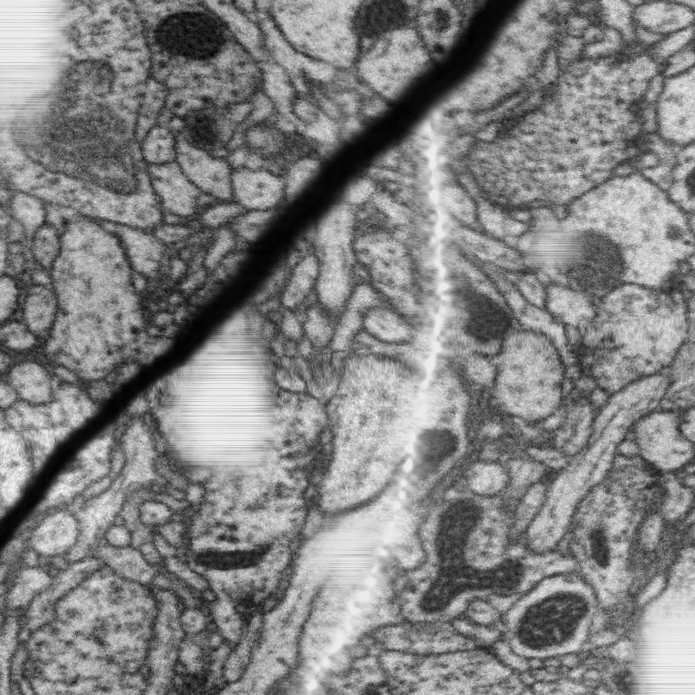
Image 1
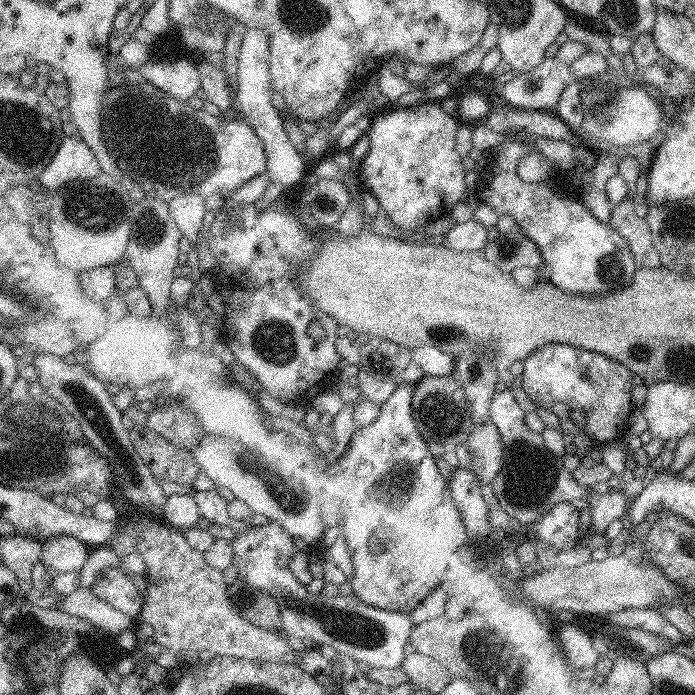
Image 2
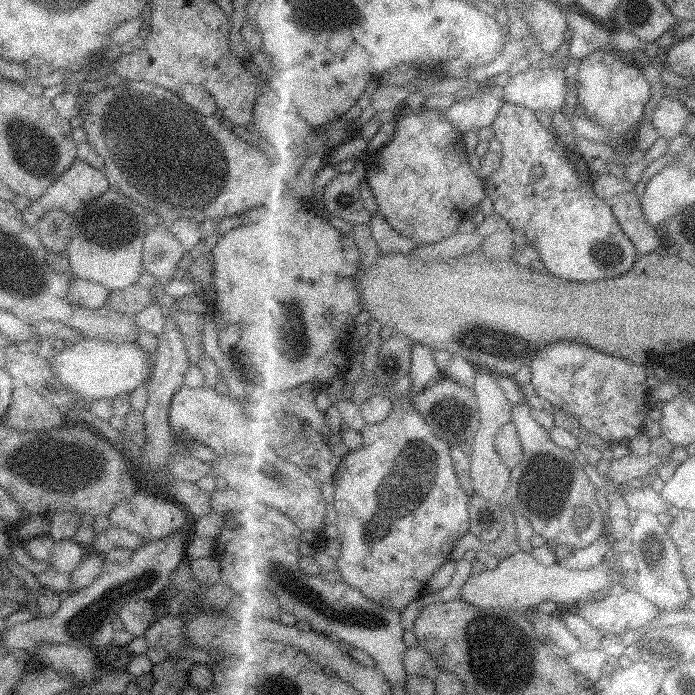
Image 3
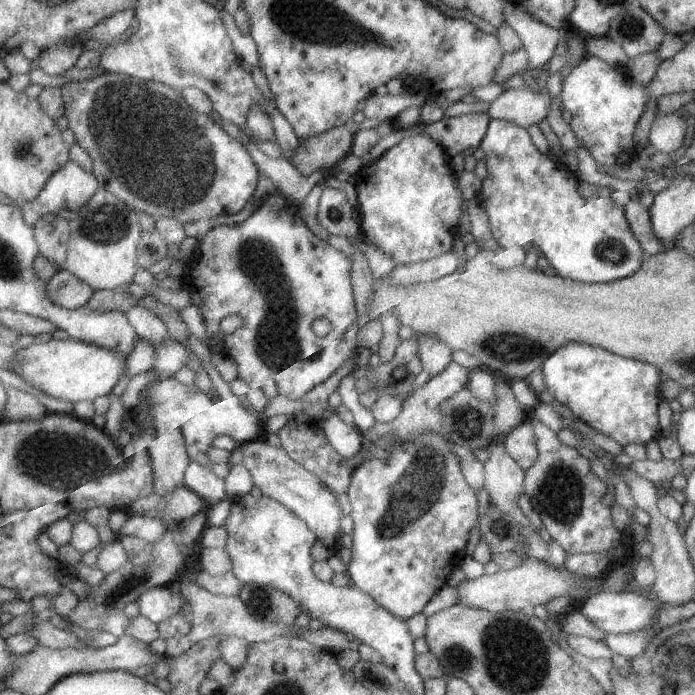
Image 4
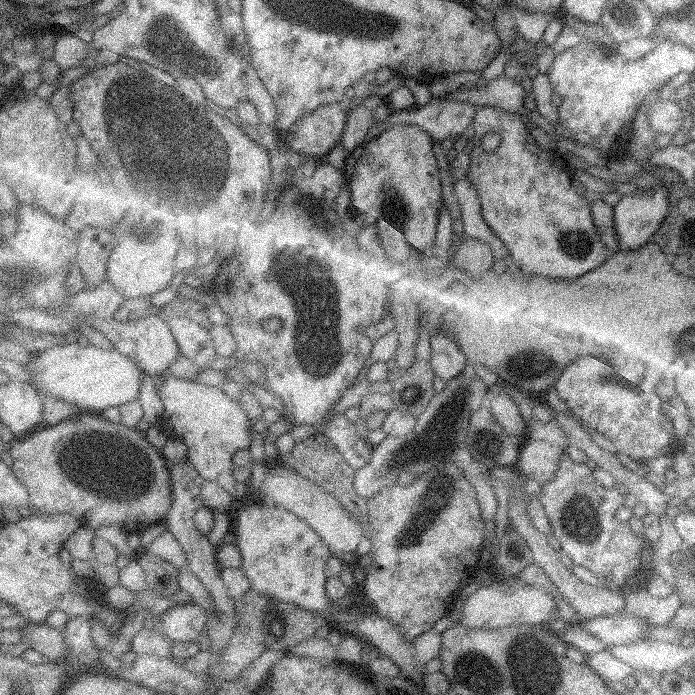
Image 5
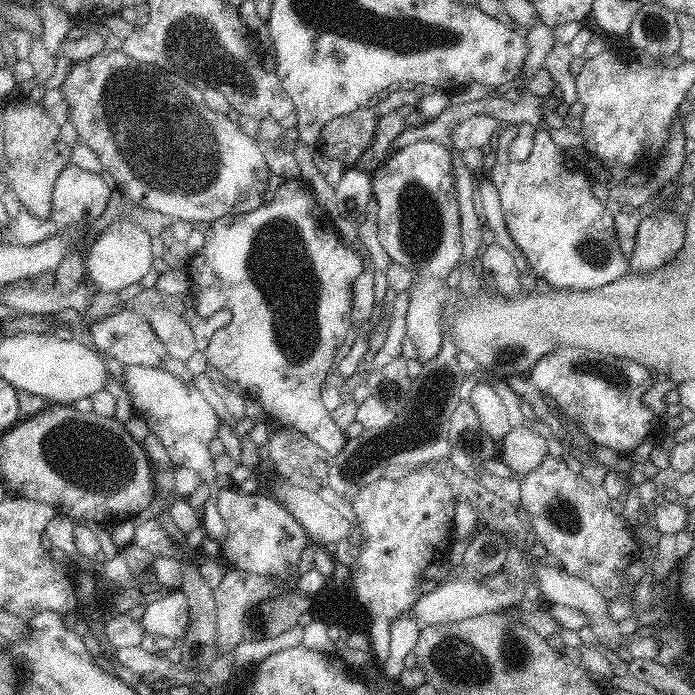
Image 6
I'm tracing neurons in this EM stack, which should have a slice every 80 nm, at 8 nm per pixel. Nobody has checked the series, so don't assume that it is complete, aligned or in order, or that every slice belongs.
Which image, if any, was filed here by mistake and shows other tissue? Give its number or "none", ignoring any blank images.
1

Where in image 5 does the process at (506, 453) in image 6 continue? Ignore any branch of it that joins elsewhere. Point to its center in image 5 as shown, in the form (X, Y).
(539, 460)

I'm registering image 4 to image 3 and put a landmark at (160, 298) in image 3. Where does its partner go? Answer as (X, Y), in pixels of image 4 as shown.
(149, 295)

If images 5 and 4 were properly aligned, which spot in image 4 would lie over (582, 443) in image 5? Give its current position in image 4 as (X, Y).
(569, 427)

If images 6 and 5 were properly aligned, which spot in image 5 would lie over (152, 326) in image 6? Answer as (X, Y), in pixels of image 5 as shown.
(176, 336)

